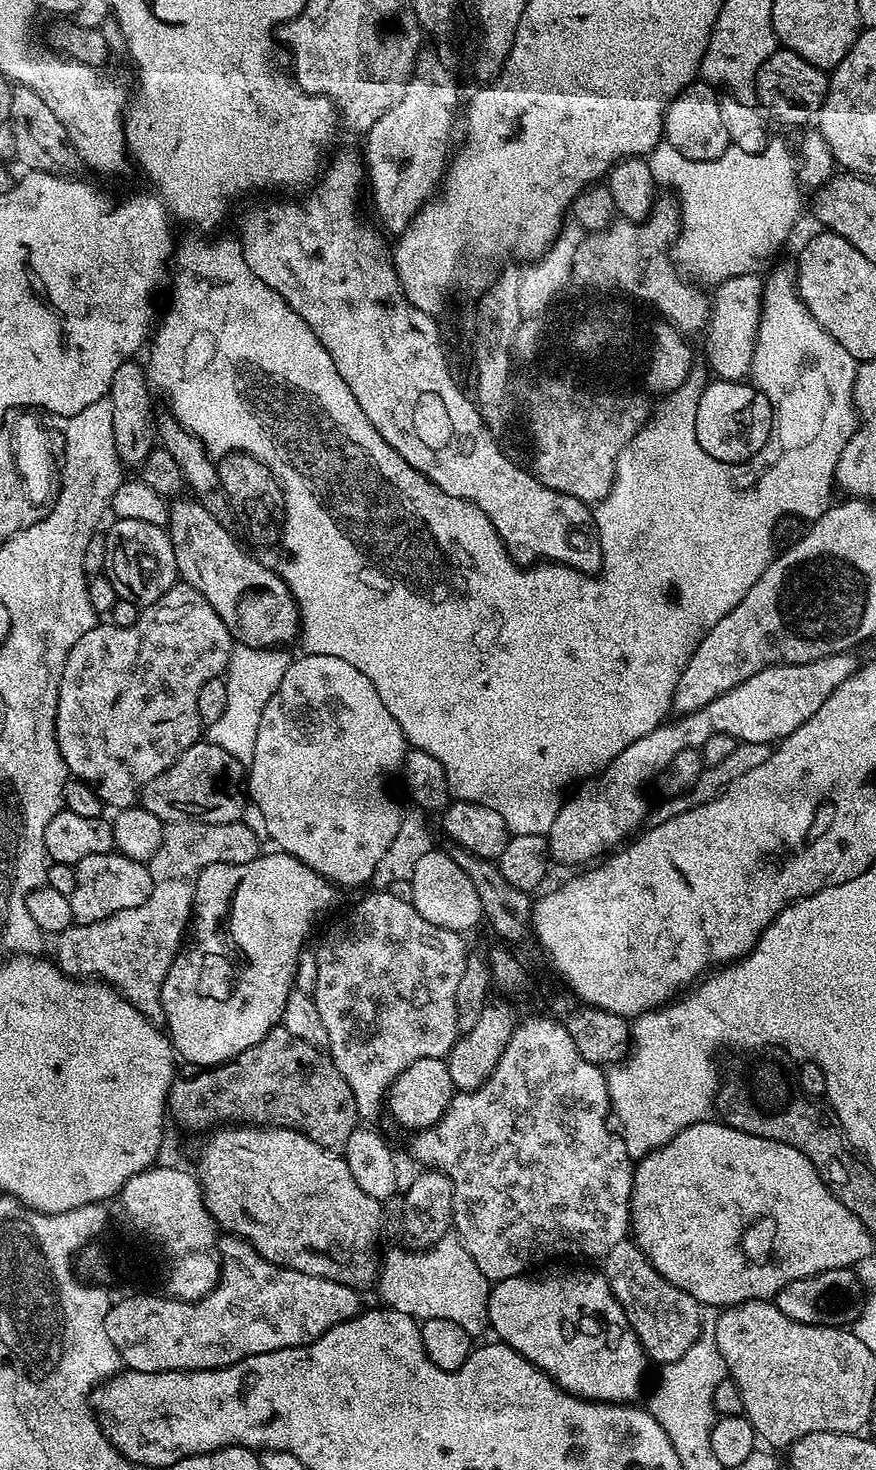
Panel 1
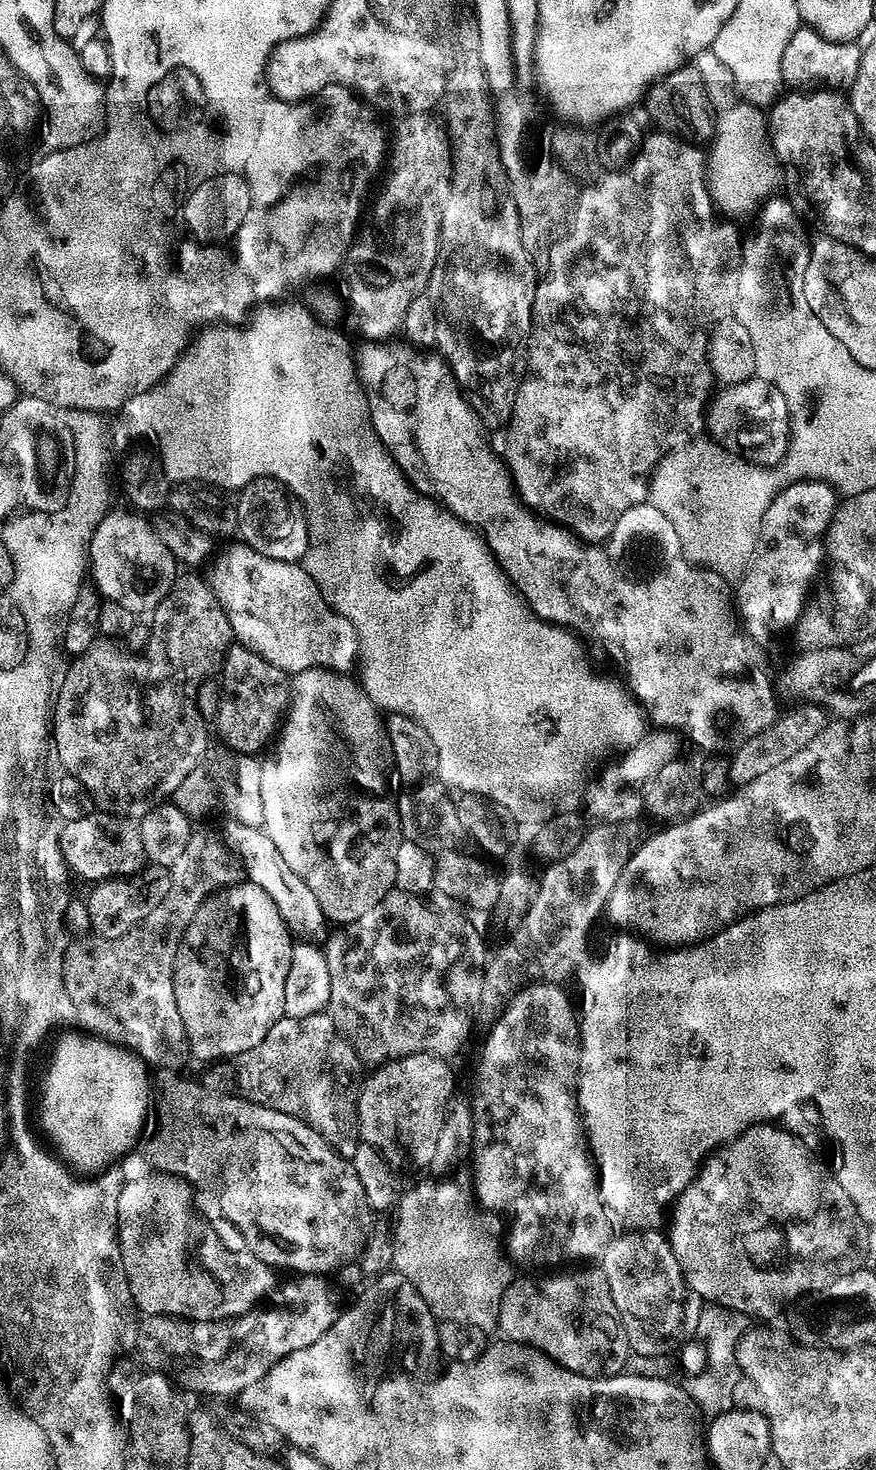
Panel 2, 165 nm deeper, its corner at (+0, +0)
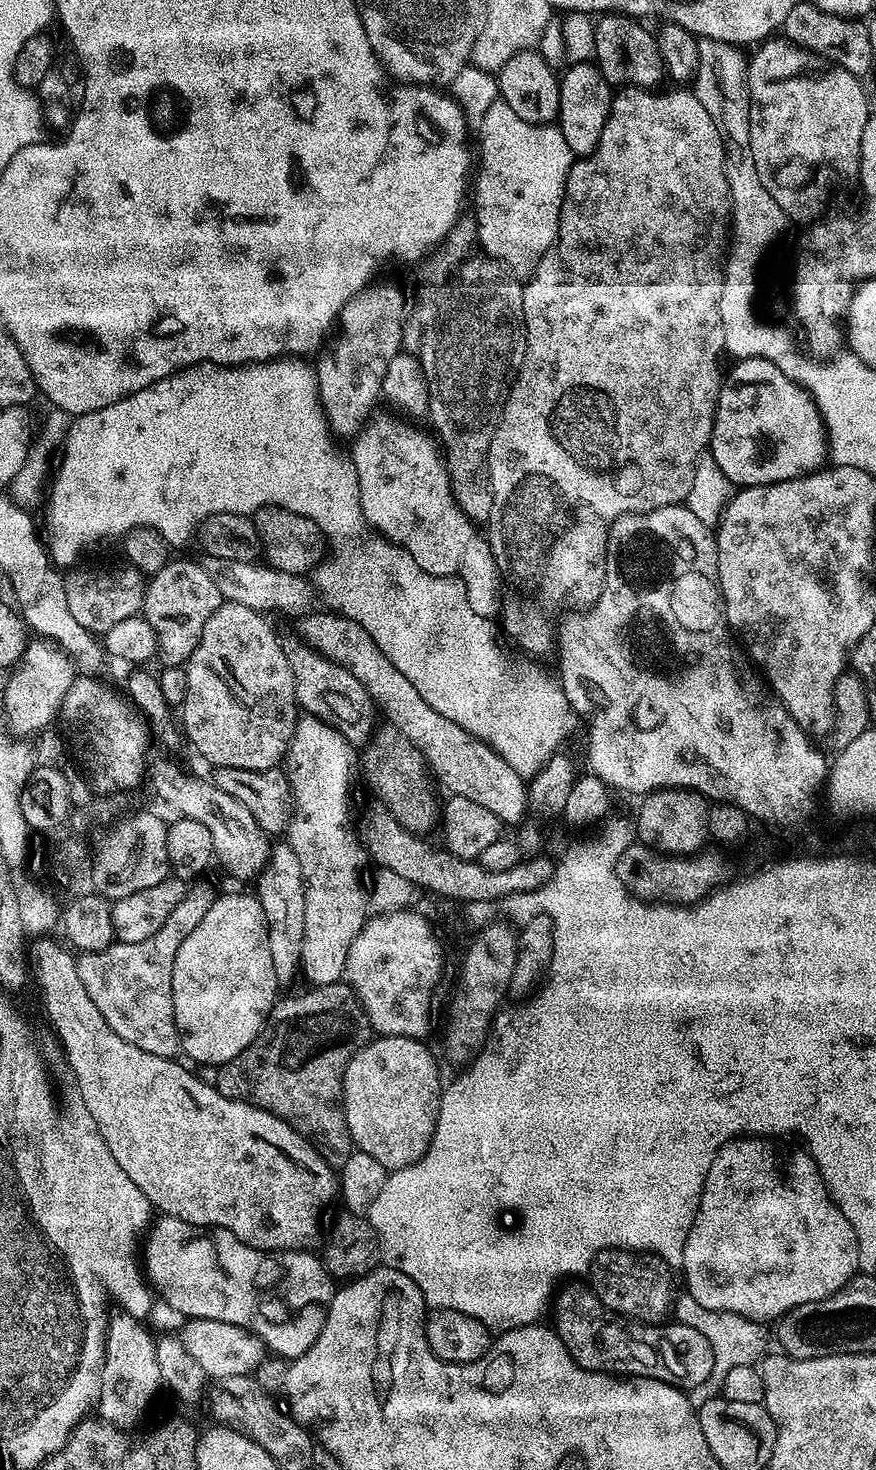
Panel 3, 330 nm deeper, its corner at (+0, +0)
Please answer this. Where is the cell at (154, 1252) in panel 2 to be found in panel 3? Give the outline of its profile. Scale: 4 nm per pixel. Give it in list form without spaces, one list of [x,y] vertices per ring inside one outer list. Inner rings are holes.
[[[166,1215],[151,1221],[147,1234],[142,1272],[155,1295],[180,1310],[185,1318],[230,1322],[254,1333],[269,1353],[277,1352],[287,1358],[306,1354],[306,1350],[314,1346],[318,1334],[322,1334],[322,1326],[328,1317],[328,1304],[334,1295],[334,1277],[324,1267],[319,1255],[308,1250],[279,1254],[260,1252],[249,1244],[243,1244],[225,1228],[203,1228]]]

